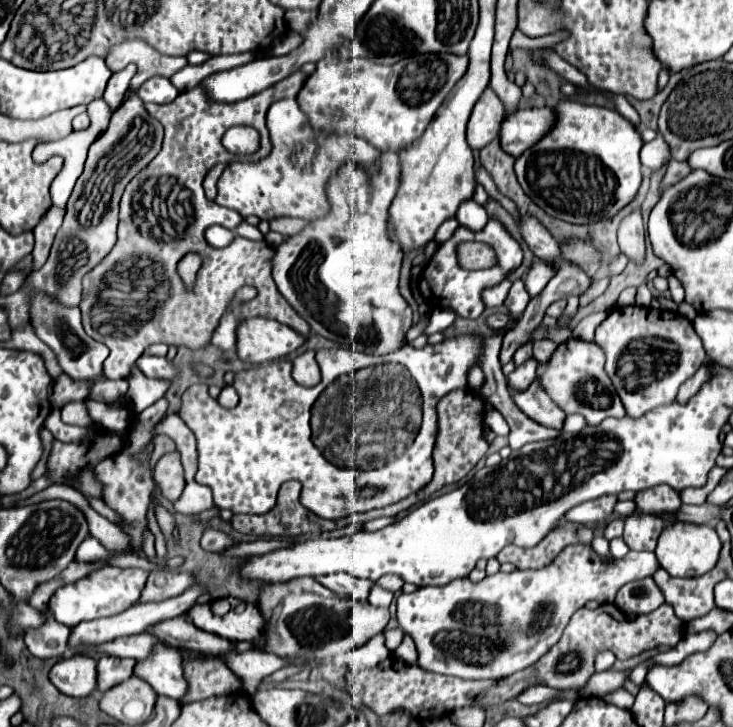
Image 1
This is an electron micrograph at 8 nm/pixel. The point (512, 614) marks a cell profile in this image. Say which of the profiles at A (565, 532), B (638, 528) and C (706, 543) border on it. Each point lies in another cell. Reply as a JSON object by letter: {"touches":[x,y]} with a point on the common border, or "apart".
{"A":{"touches":[554,557]},"B":{"touches":[642,551]},"C":{"touches":[657,559]}}

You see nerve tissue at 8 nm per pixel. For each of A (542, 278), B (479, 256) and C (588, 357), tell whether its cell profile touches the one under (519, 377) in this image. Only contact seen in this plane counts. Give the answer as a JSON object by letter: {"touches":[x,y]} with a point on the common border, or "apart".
{"A":"apart","B":"apart","C":{"touches":[535,371]}}

